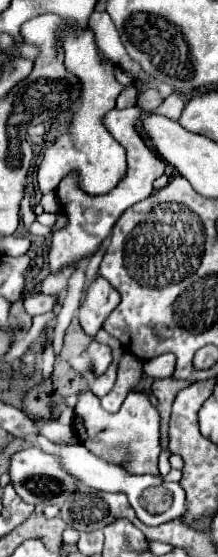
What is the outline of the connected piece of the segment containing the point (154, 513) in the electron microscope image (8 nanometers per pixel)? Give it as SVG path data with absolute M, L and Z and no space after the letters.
M39 437L39 445L53 455L59 455L63 459L63 467L81 483L85 483L87 487L99 489L99 491L113 491L113 493L125 493L129 497L131 507L137 513L137 519L145 525L157 527L163 525L165 521L173 521L173 519L181 519L185 515L187 509L187 501L185 501L185 489L181 489L181 483L167 483L163 481L163 477L159 475L131 475L127 473L123 467L113 465L93 453L89 453L83 445L73 445L73 447L61 447L55 445L51 441L47 441L45 437Z

